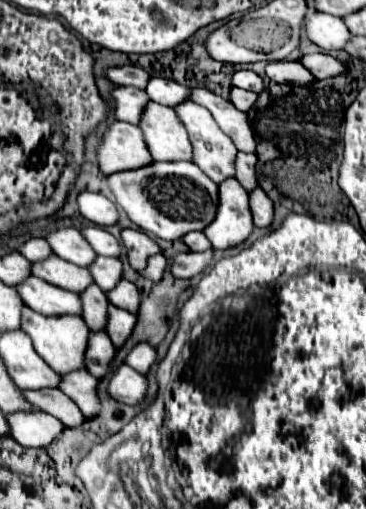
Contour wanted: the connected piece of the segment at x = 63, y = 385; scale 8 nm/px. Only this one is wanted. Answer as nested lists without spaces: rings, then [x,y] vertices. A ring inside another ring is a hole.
[[[85,370],[61,374],[61,382],[59,382],[59,390],[79,406],[85,418],[93,418],[101,412],[101,402],[95,394],[95,386],[97,386],[97,378],[93,378]]]

